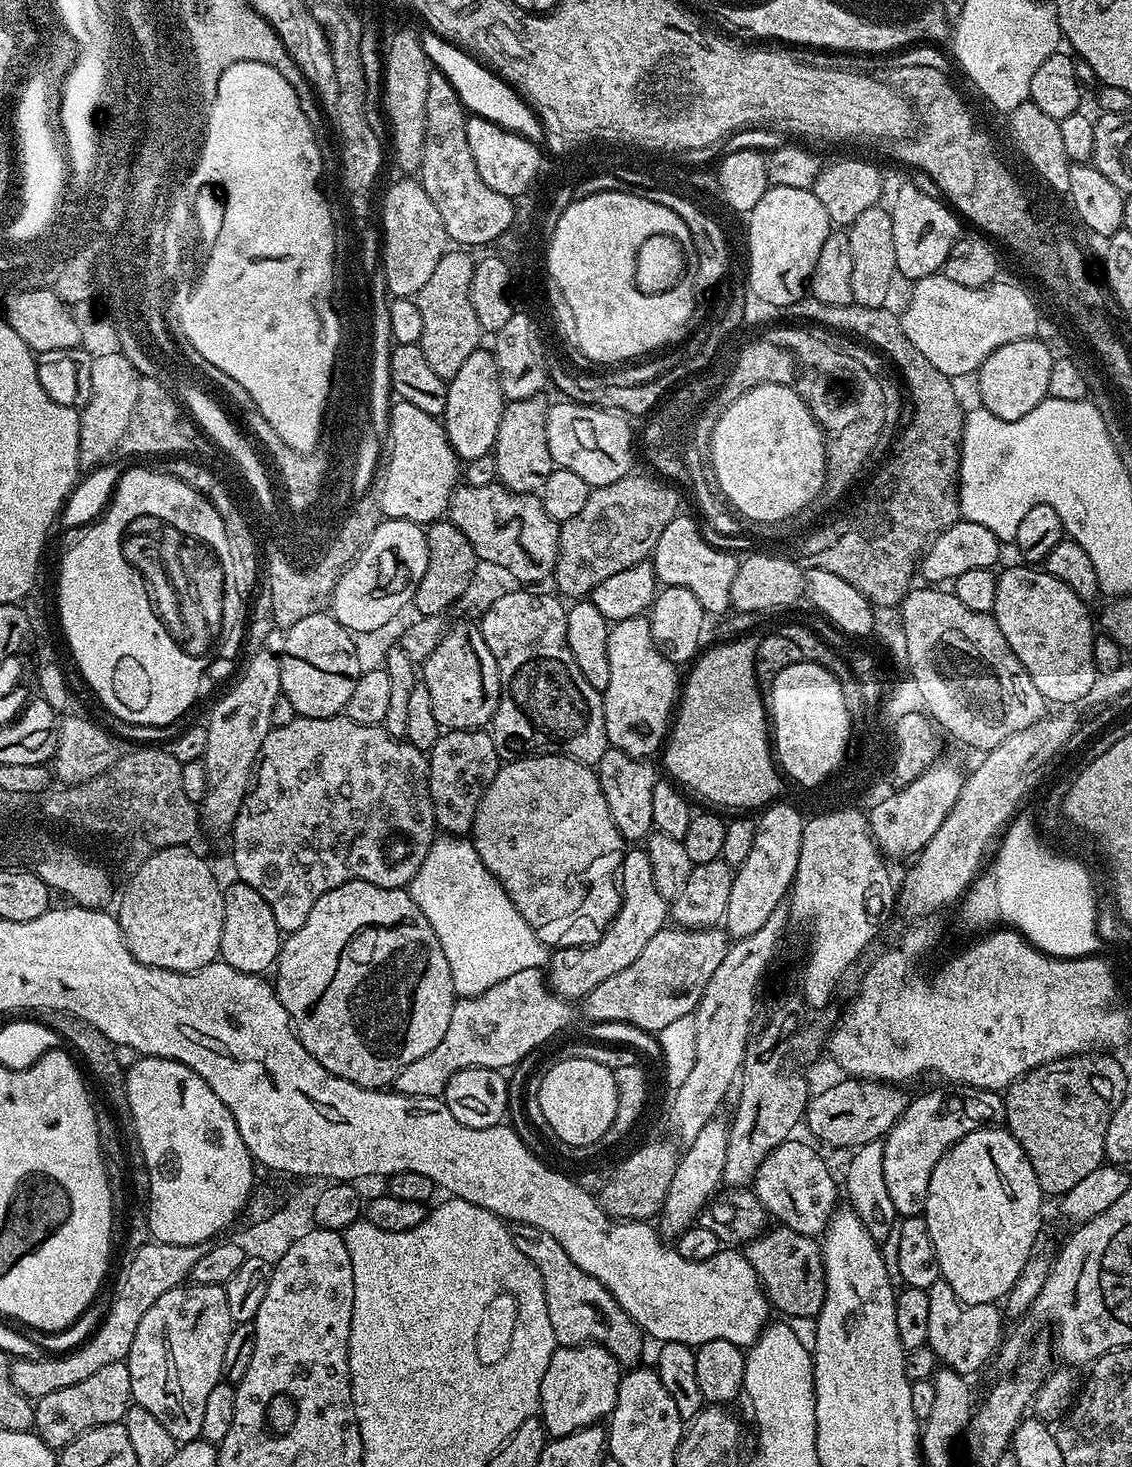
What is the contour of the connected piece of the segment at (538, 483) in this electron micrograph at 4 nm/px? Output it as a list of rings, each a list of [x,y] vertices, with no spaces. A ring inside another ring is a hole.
[[[535,396],[525,400],[509,400],[502,410],[502,422],[498,422],[498,438],[492,447],[491,456],[497,464],[497,481],[512,492],[539,493],[554,467],[550,446],[546,446],[549,405],[542,401]]]

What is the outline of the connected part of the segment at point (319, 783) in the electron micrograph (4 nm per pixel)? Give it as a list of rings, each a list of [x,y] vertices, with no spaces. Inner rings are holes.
[[[339,714],[326,718],[312,718],[297,715],[290,726],[273,728],[266,742],[262,742],[262,750],[256,762],[254,775],[246,798],[238,810],[238,818],[230,833],[232,840],[232,864],[236,867],[239,883],[254,886],[262,898],[266,898],[266,906],[274,914],[274,922],[278,922],[281,933],[287,934],[298,930],[302,922],[306,922],[306,914],[314,910],[314,902],[326,894],[326,890],[334,890],[351,880],[365,880],[374,886],[383,888],[407,889],[408,884],[418,874],[418,866],[430,854],[430,846],[437,835],[436,815],[430,802],[430,786],[428,785],[428,758],[419,752],[407,739],[397,738],[389,734],[382,726],[362,726],[350,717]]]

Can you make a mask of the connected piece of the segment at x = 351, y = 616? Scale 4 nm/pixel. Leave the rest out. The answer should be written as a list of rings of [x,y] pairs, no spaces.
[[[381,519],[363,550],[334,586],[330,601],[333,618],[353,634],[376,634],[390,618],[401,615],[403,608],[412,604],[418,582],[426,574],[428,547],[424,533],[421,525],[409,520]]]

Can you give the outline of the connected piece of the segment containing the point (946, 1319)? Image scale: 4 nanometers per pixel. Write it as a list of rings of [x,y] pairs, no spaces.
[[[945,1280],[934,1282],[934,1286],[930,1286],[926,1291],[930,1298],[930,1334],[927,1344],[932,1347],[937,1361],[943,1367],[954,1370],[963,1376],[971,1377],[972,1372],[978,1371],[987,1360],[989,1363],[995,1357],[1006,1332],[1004,1329],[1005,1317],[1002,1312],[1002,1317],[1000,1317],[999,1307],[996,1304],[963,1304],[954,1294],[954,1290],[950,1290],[950,1286]]]

